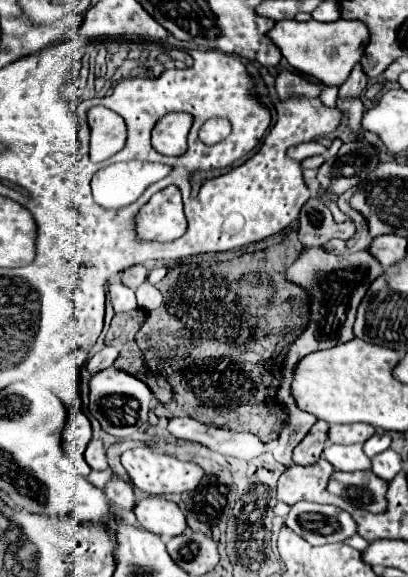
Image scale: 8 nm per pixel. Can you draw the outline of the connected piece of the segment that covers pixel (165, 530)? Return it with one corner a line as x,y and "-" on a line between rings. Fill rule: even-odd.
149,496
149,498
139,500
133,512
137,516
137,522
145,530
161,538
177,536
187,528
181,508
175,502
165,500
163,496

